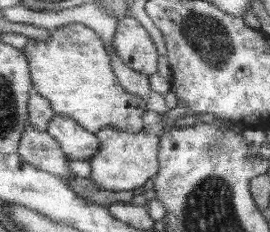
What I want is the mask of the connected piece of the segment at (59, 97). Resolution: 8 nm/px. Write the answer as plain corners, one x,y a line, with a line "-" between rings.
75,22
53,30
51,40
30,39
23,48
31,62
33,84
51,100
57,115
75,118
86,130
97,135
108,127
138,134
145,131
147,101
131,94
115,73
113,57
101,35
93,27

